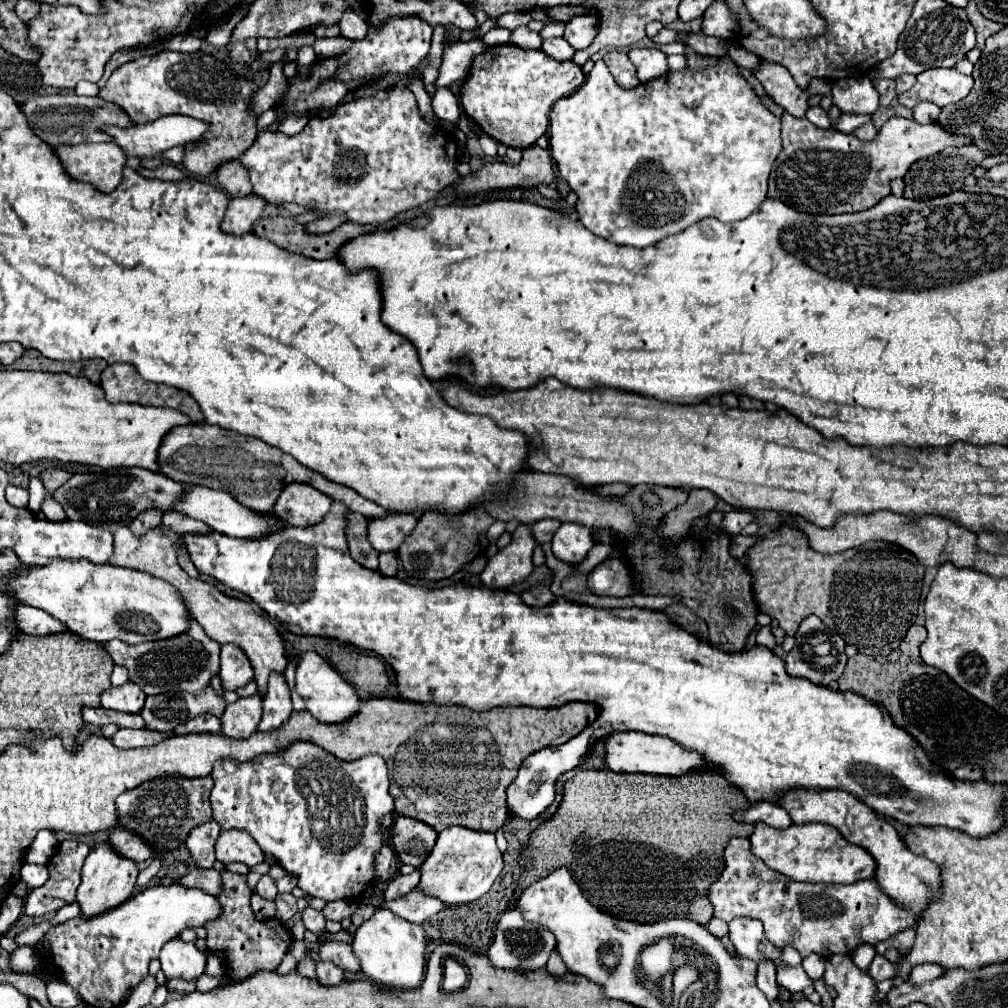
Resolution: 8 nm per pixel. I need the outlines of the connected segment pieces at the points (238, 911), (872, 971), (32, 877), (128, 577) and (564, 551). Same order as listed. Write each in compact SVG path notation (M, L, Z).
M224 870L222 878L224 878L224 890L222 894L218 894L218 900L224 906L224 916L218 918L216 922L208 922L206 926L208 950L224 956L226 976L232 982L242 982L260 970L276 970L292 944L292 934L288 926L276 918L268 922L266 920L258 922L254 918L254 912L250 908L252 890L246 886L246 876Z
M876 954L876 958L872 960L868 974L878 982L878 980L886 980L886 978L894 978L898 974L898 966L892 964L890 960L886 960L884 956Z
M24 864L22 866L22 880L32 888L42 886L48 880L48 868L46 866L32 866L32 864Z
M56 560L44 568L24 566L16 576L8 578L8 594L16 596L22 604L46 610L50 616L68 624L74 634L92 642L108 642L118 638L126 644L140 644L152 640L168 640L188 632L190 628L190 612L176 588L172 588L162 578L154 578L138 570L118 568L112 564Z
M562 524L552 538L552 552L558 560L578 566L594 546L590 528L580 524Z

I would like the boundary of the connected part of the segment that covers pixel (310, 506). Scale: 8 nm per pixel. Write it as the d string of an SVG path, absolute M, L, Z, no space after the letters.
M288 484L278 496L272 510L290 526L312 526L316 522L322 522L330 506L332 506L332 500L312 490L312 486Z

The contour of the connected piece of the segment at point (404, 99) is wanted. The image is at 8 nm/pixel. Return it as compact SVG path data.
M406 88L342 102L326 118L310 118L308 126L294 136L270 128L258 134L256 142L242 154L240 162L250 172L254 194L262 196L266 202L276 206L298 202L316 210L322 218L346 214L348 220L362 224L388 222L400 212L418 208L428 200L434 200L440 190L458 178L454 168L456 142L442 128L428 124L420 116L416 98Z

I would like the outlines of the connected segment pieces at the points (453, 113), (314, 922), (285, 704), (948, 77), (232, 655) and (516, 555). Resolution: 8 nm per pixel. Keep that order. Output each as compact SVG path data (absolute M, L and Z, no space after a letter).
M440 86L436 90L436 96L432 100L432 108L436 112L436 116L444 122L454 122L458 124L458 116L460 116L460 104L456 94L452 92L452 88L444 88Z
M306 908L306 910L304 910L304 924L306 924L306 928L308 928L310 932L314 932L314 934L318 936L318 940L322 940L322 942L328 940L328 938L326 938L326 934L328 934L328 930L326 930L326 918L324 918L322 910Z
M272 674L268 682L268 694L262 698L262 706L264 706L264 716L262 722L258 724L260 732L278 730L294 712L288 684L284 678L280 678L280 674Z
M932 68L916 76L916 84L898 96L898 102L906 108L928 100L944 108L948 104L960 102L972 90L972 76L960 74L956 68Z
M222 646L218 678L222 682L222 688L230 692L246 686L252 680L252 666L246 654L242 650L236 650L236 646Z
M518 526L512 544L488 560L488 566L480 574L482 584L490 590L508 590L522 584L532 574L534 548L536 540L530 534L530 526Z

